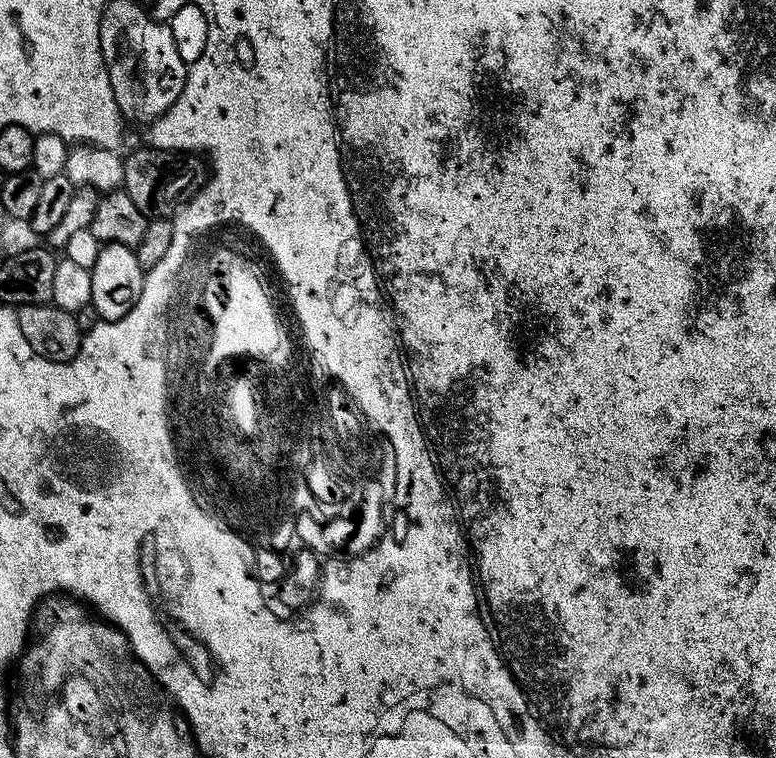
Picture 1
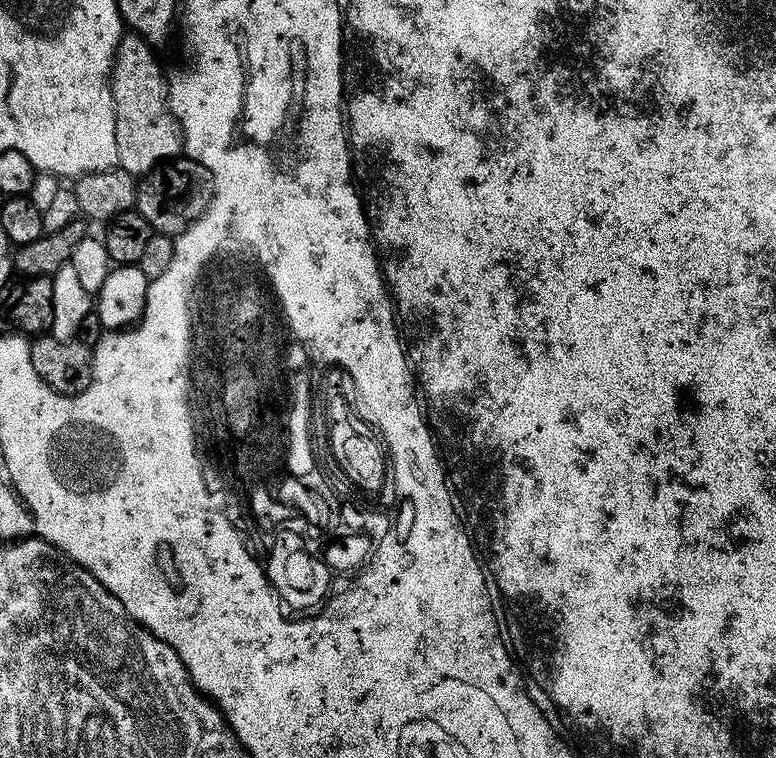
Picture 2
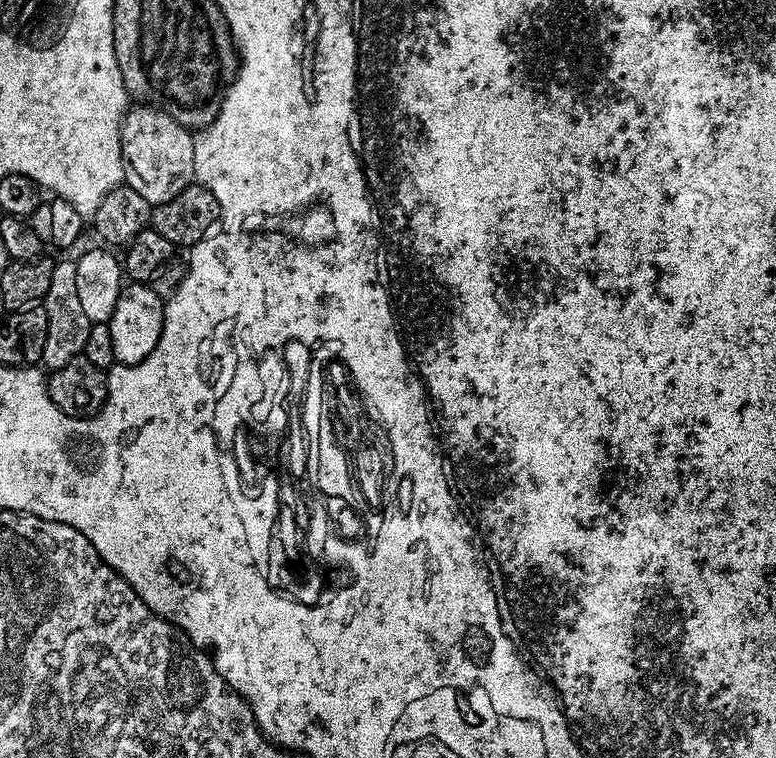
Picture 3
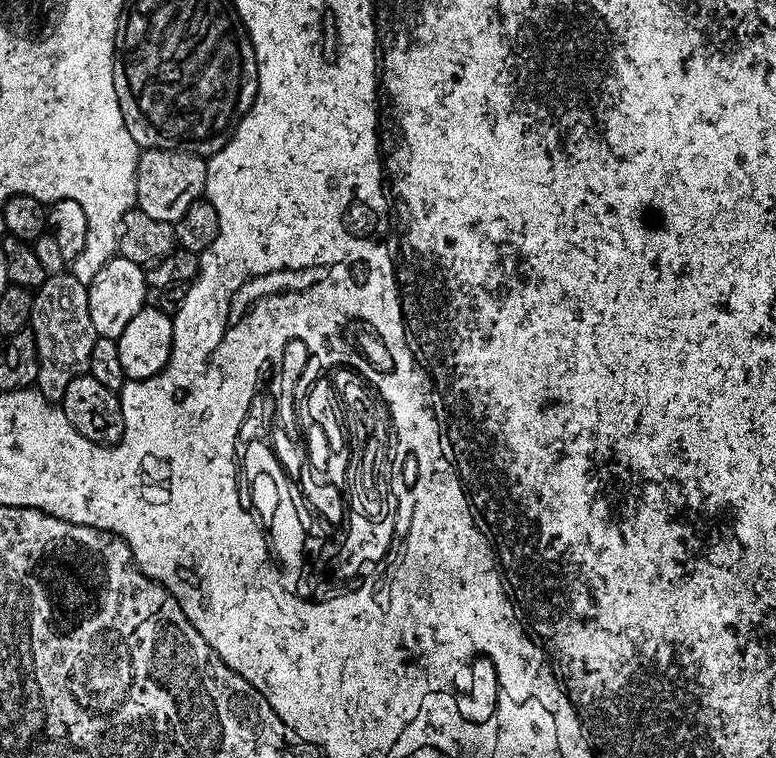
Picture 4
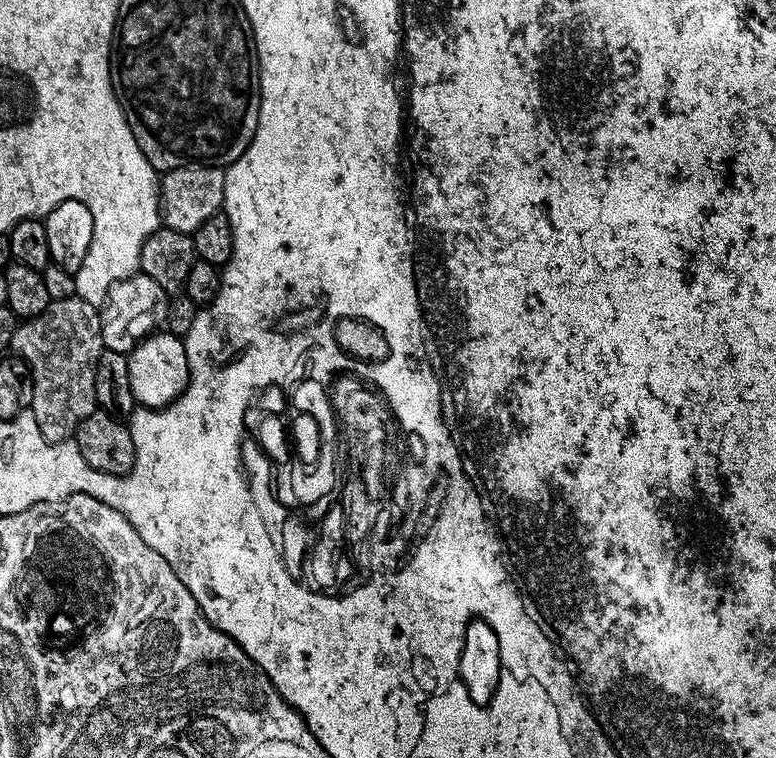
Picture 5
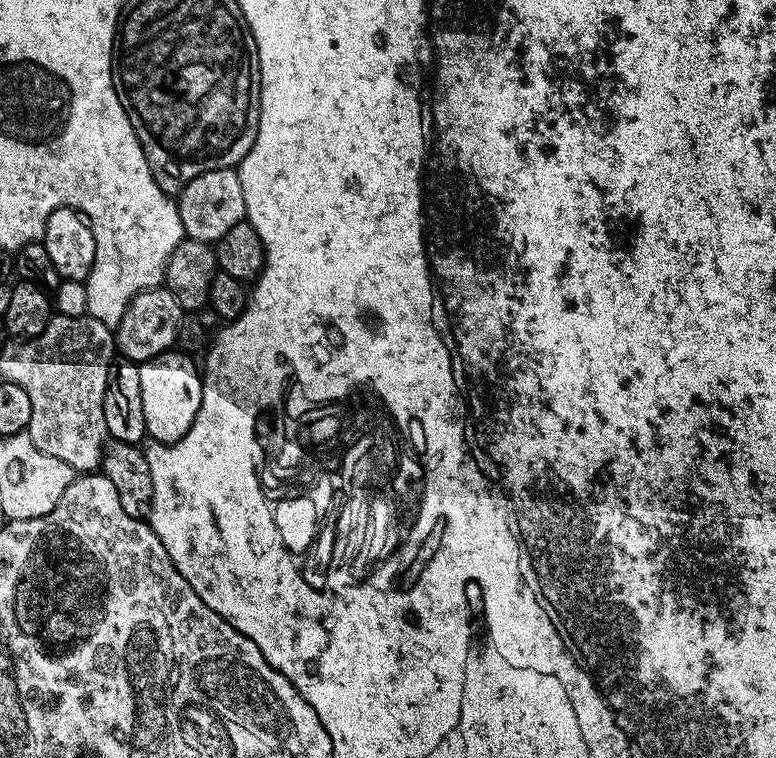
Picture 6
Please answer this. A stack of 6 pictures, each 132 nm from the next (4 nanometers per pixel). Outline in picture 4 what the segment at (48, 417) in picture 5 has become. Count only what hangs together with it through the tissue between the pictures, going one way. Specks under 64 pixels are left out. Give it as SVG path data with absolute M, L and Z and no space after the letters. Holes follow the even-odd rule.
M68 270L56 276L45 275L40 288L35 289L32 298L30 330L40 359L40 369L35 387L50 402L63 401L66 386L87 369L90 350L94 350L97 335L94 322L90 322L88 286Z

